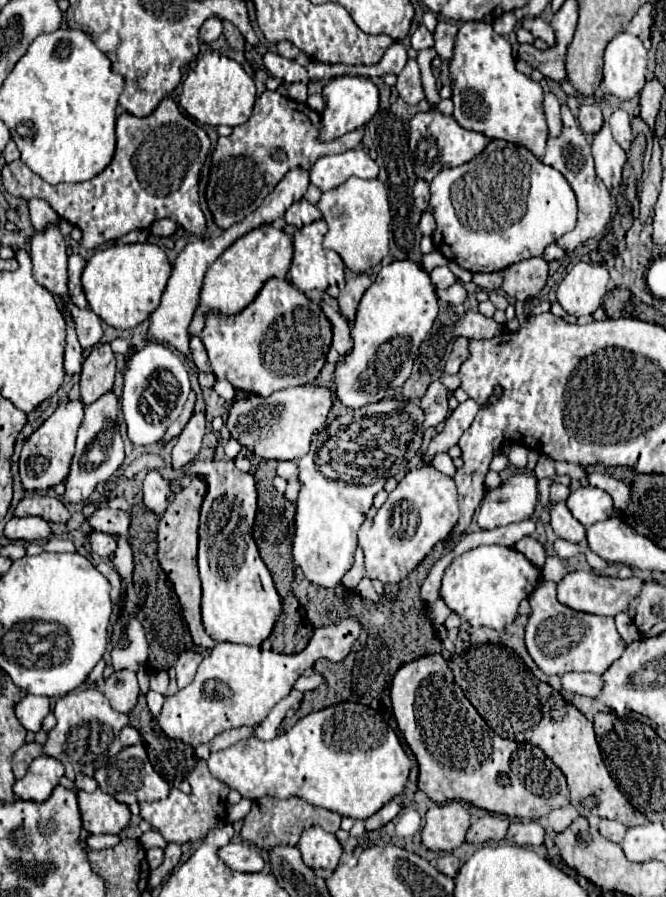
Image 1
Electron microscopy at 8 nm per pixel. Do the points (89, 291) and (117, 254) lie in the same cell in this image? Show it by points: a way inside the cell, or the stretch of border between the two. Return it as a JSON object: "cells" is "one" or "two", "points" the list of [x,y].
{"cells":"one","points":[[92,280],[103,281]]}

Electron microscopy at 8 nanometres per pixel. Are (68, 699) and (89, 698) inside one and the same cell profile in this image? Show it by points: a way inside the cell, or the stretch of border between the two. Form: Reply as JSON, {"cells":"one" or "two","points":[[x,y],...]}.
{"cells":"one","points":[[79,699]]}

